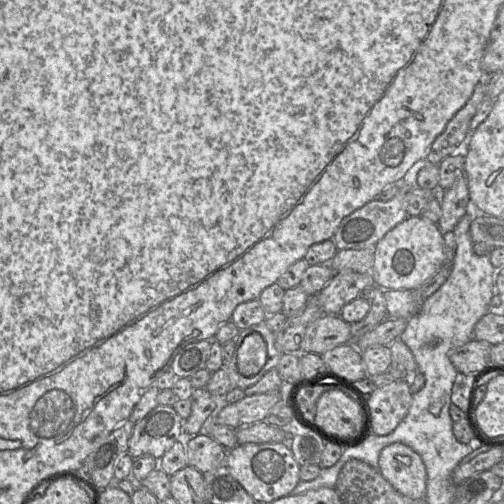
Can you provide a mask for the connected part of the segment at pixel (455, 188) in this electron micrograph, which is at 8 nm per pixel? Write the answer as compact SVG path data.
M465 174L445 191L438 191L442 209L437 223L443 235L453 231L461 218L470 210L470 195Z

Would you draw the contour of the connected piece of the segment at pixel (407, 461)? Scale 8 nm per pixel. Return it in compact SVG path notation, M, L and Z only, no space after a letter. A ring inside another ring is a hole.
M403 443L384 447L379 455L378 470L391 486L411 499L426 495L427 472L421 456Z

